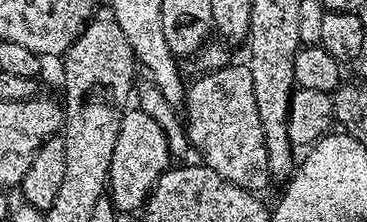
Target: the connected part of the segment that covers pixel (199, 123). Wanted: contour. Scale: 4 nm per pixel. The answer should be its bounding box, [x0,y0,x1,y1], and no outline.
[185,63,269,194]

